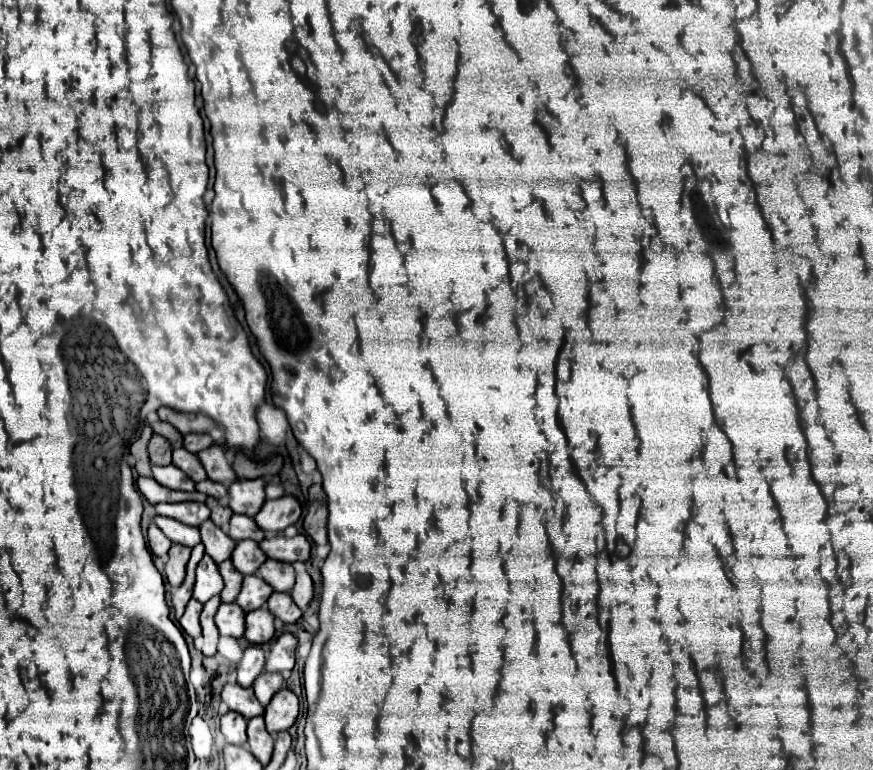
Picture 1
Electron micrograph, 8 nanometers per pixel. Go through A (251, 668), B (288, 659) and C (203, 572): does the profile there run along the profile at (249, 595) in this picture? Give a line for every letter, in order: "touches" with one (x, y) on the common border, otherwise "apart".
A: apart
B: apart
C: apart

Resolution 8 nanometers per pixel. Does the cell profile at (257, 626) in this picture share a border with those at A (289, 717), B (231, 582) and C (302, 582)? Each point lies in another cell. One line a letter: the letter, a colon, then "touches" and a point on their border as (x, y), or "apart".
A: apart
B: apart
C: apart

